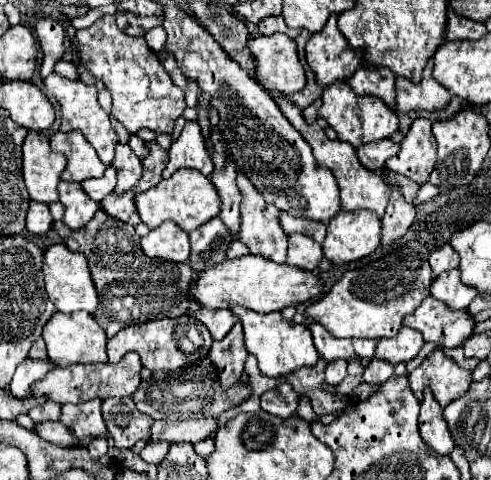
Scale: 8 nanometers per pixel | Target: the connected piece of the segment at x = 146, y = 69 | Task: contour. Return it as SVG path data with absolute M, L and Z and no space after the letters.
M104 14L90 28L78 30L74 44L78 46L80 62L110 90L114 100L114 118L118 118L134 134L140 128L148 128L156 134L172 134L176 118L186 108L184 92L174 86L170 74L164 70L162 62L148 48L142 36L134 38L124 34L116 26L116 18Z

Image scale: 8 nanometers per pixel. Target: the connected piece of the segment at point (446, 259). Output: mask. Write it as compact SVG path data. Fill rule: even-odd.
M446 244L446 246L430 252L428 262L430 262L432 274L438 278L440 274L444 274L444 272L448 272L448 270L458 268L458 254L452 250L450 244Z

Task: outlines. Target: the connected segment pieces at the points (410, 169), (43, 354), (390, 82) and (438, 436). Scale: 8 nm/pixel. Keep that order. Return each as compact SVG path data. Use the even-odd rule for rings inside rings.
M426 118L414 120L410 132L402 140L402 150L386 162L386 168L424 184L436 164L436 142L432 136L432 122Z
M40 336L34 344L32 344L31 349L29 351L29 357L32 359L38 359L38 360L43 360L48 358L47 356L47 351L46 351L46 345L45 342Z
M360 66L354 76L348 80L350 88L360 94L360 96L376 96L380 98L386 106L392 106L392 110L396 112L396 106L394 106L394 82L396 82L396 76L388 70L388 68L372 68L372 66Z
M424 390L424 400L420 404L420 436L436 454L446 456L454 448L446 420L442 416L442 408L430 390Z

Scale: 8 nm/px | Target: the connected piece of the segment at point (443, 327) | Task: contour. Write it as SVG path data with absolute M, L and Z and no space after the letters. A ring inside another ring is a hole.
M430 296L422 300L414 314L406 316L402 324L418 330L424 342L434 342L444 348L462 346L474 330L474 320L468 318L466 310L448 310L442 302Z

